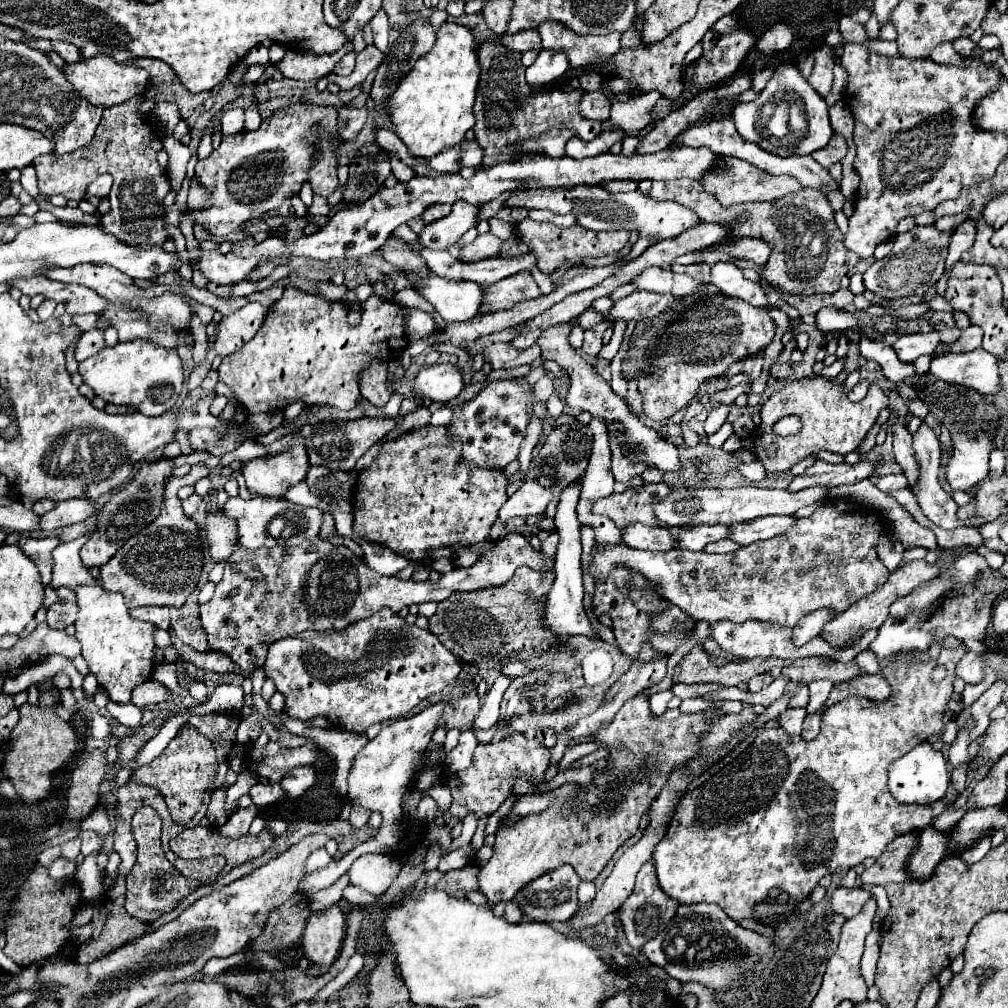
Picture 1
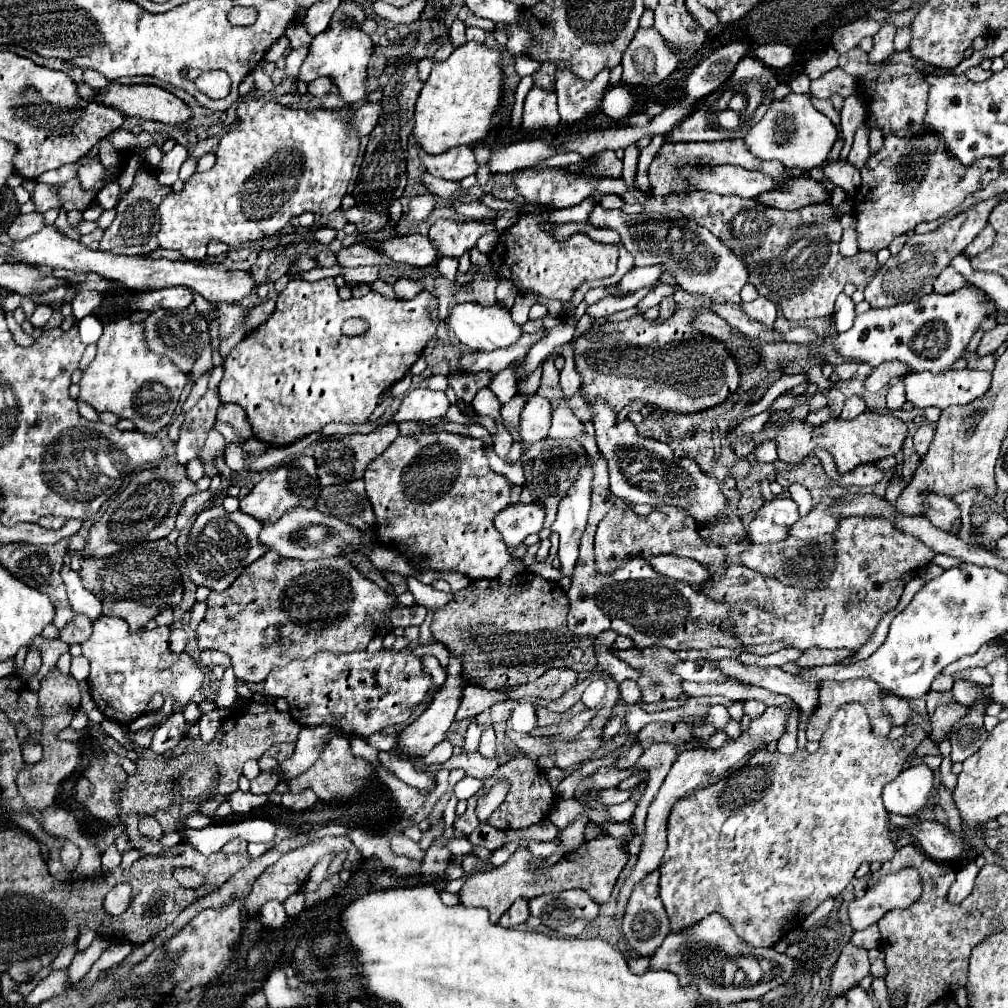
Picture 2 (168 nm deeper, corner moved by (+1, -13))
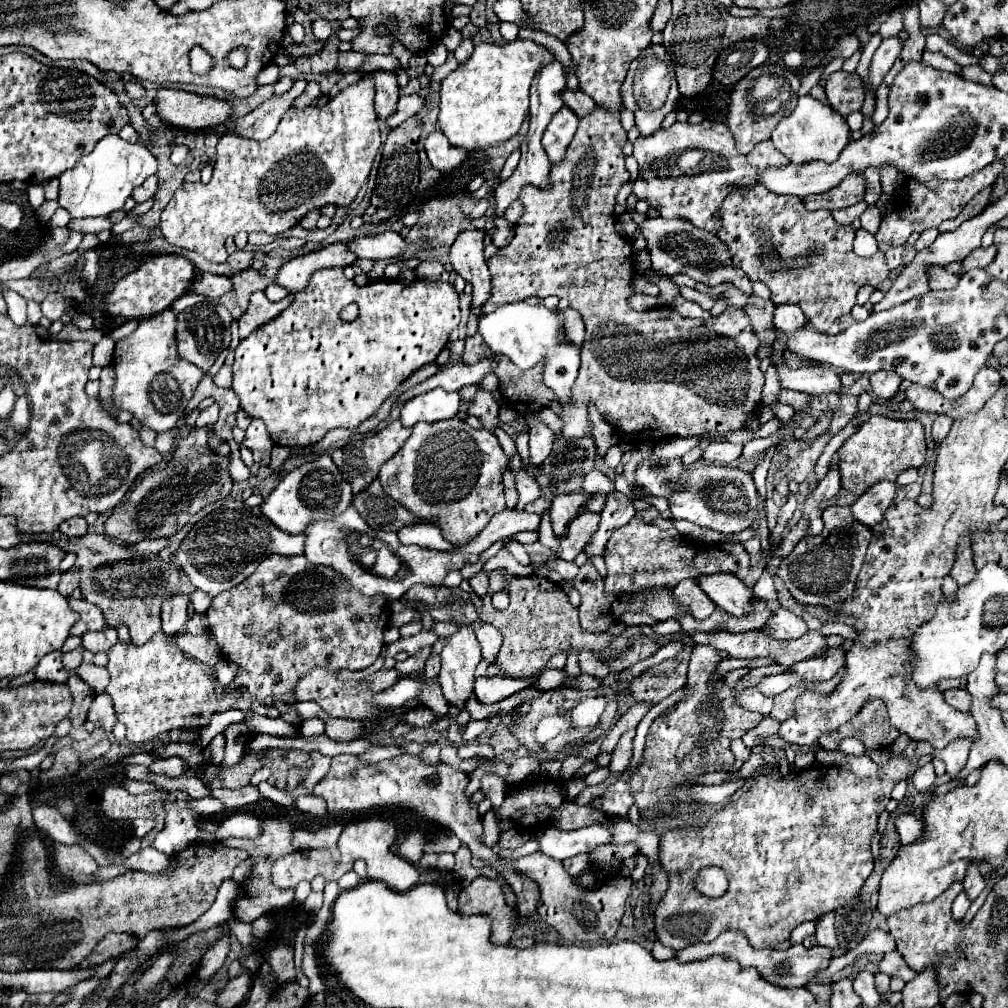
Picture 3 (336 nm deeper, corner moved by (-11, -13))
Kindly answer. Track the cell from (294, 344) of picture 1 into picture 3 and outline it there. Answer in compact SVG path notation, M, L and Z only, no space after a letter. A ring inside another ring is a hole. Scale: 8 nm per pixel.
M340 267L316 271L310 285L294 295L290 307L240 341L234 351L232 389L240 397L242 409L250 417L258 417L266 423L276 445L308 447L318 443L334 427L352 429L374 415L404 379L440 355L450 331L456 329L458 323L458 293L450 283L420 279L400 283L396 279L376 279L360 287L348 279ZM348 303L360 307L358 319L352 323L340 319L340 309Z

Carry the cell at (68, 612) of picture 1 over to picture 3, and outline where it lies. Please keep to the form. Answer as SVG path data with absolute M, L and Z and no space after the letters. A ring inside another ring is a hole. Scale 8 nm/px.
M104 627L104 631L86 633L82 637L82 641L84 641L84 647L92 653L106 653L114 643L118 643L118 633L116 633L116 629Z

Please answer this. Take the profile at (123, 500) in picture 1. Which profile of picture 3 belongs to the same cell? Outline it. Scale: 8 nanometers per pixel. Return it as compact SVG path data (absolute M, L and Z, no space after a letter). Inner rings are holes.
M196 427L172 453L172 459L166 467L144 473L134 489L128 493L126 501L118 505L106 519L106 535L116 535L128 545L144 541L144 539L160 539L170 537L180 531L190 517L194 517L202 507L224 499L230 495L232 477L228 473L230 457L216 455L216 451L208 445L206 427Z

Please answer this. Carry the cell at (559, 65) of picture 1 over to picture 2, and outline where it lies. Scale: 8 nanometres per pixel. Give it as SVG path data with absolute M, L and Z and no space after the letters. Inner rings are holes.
M534 85L524 101L524 115L522 125L532 129L544 129L544 127L556 127L560 123L558 105L556 105L556 93L552 89L544 89Z

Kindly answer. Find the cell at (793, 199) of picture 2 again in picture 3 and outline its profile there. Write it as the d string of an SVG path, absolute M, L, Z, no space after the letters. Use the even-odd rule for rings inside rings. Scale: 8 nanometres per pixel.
M862 173L858 175L848 175L848 179L844 179L844 183L840 183L838 187L834 187L832 191L826 191L822 195L810 195L804 199L804 205L808 209L846 209L856 205L858 201L864 199L864 191L866 191L866 179Z

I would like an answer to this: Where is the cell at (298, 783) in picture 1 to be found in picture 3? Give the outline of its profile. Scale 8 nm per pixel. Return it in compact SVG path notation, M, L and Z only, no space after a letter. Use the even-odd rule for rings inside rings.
M300 795L296 799L296 807L304 813L310 813L310 815L324 815L326 813L324 799L320 799L316 795Z

